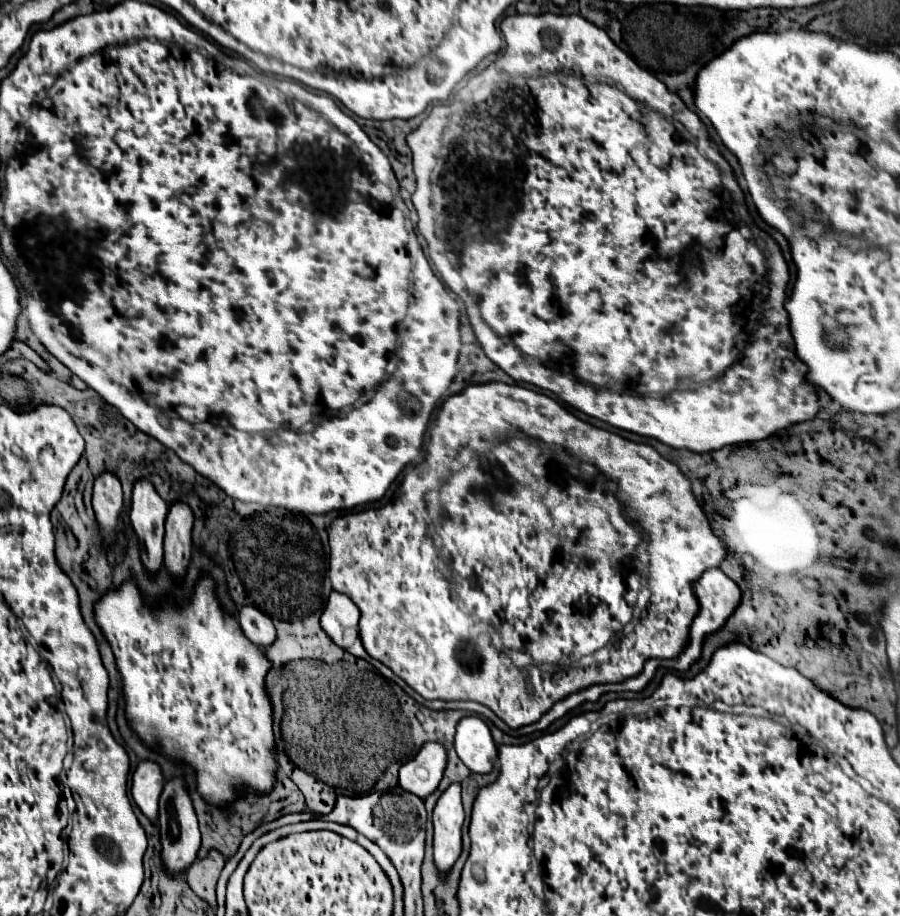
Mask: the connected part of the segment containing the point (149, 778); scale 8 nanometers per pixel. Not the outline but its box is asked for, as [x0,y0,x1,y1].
[131,761,163,825]

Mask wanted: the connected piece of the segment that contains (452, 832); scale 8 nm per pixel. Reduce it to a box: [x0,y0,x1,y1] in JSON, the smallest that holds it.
[433,783,463,871]

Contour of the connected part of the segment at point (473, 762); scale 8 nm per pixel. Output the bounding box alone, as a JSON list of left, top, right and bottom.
[455,715,497,773]

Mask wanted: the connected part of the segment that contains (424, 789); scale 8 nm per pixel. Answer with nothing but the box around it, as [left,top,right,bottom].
[399,743,447,799]

